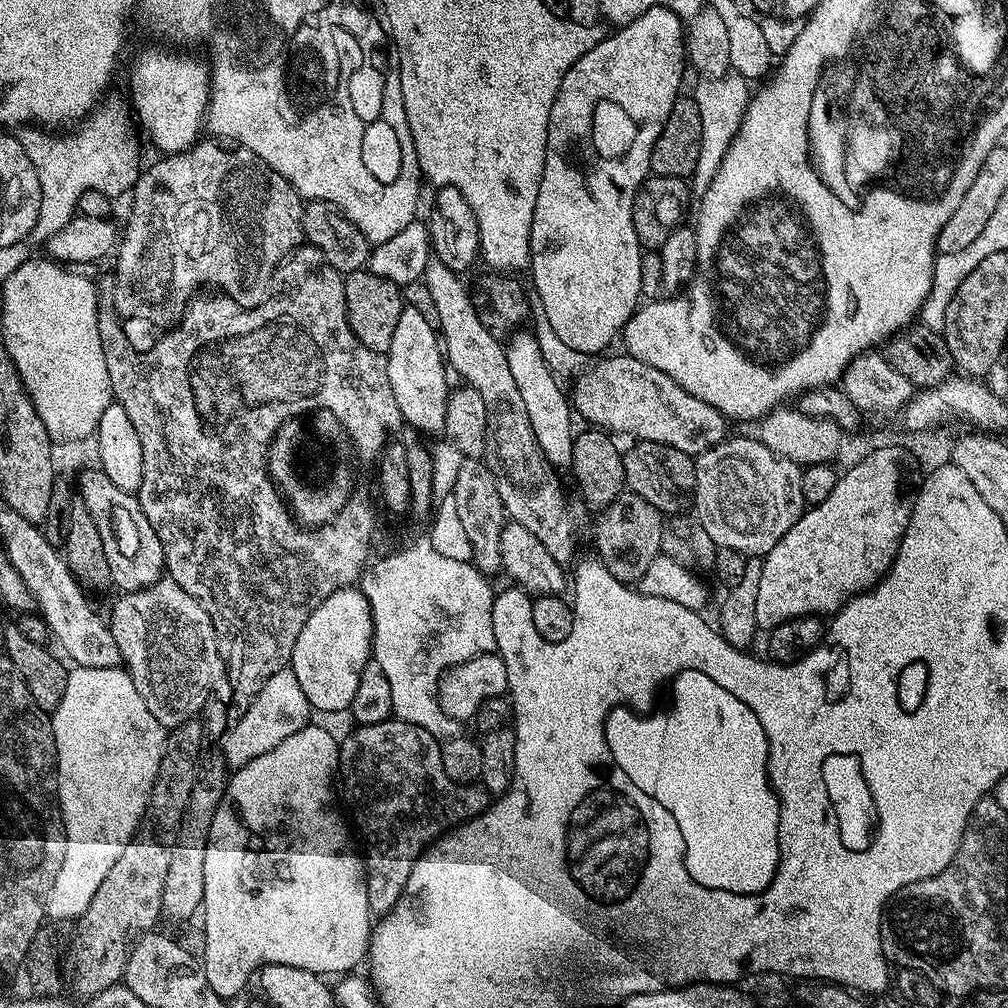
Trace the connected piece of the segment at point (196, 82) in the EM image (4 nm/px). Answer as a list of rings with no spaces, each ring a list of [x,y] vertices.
[[[148,48],[132,68],[130,108],[139,127],[140,124],[144,127],[145,134],[160,154],[187,152],[201,139],[211,89],[212,78],[207,63],[200,63],[192,56],[167,56],[156,48]]]

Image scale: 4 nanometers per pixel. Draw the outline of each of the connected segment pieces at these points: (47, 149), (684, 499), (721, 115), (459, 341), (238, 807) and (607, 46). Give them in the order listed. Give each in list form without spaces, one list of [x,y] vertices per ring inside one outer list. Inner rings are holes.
[[[116,100],[109,104],[101,103],[75,129],[76,136],[47,136],[44,133],[47,131],[36,126],[19,129],[20,145],[26,150],[30,162],[34,162],[40,199],[48,208],[48,220],[38,218],[32,227],[31,243],[47,245],[49,238],[58,234],[58,230],[62,230],[62,226],[66,226],[66,222],[77,215],[80,199],[86,190],[98,190],[110,198],[117,198],[123,192],[124,195],[131,193],[136,187],[141,169],[136,168],[136,144],[132,141],[134,120],[129,109],[125,105],[124,108]]]
[[[641,440],[633,443],[629,452],[623,453],[624,457],[624,483],[627,491],[638,494],[650,502],[661,514],[680,514],[685,511],[684,507],[693,503],[696,494],[696,462],[693,457],[687,456],[682,450],[674,450],[674,446],[666,446],[658,442]]]
[[[730,70],[724,76],[704,78],[694,91],[694,99],[698,106],[698,114],[702,114],[702,146],[698,150],[698,166],[691,177],[690,184],[697,193],[704,193],[710,186],[718,166],[722,166],[722,158],[730,146],[730,142],[738,134],[742,126],[742,118],[748,109],[750,99],[749,81],[739,71]]]
[[[429,262],[422,277],[422,284],[428,287],[428,296],[436,307],[435,319],[442,333],[447,363],[451,371],[456,371],[465,380],[463,383],[476,390],[485,402],[488,425],[483,455],[488,468],[496,475],[505,513],[515,523],[526,526],[526,530],[550,550],[550,558],[567,565],[576,544],[576,524],[568,513],[568,504],[556,477],[557,469],[549,464],[534,438],[522,394],[518,394],[514,374],[510,374],[506,362],[505,345],[479,321],[469,289],[466,286],[464,289],[460,280],[463,279],[457,273],[439,262]]]
[[[309,726],[309,727],[306,727],[306,728],[303,728],[303,729],[302,729],[302,730],[298,730],[298,734],[290,734],[290,738],[286,738],[286,739],[285,739],[285,740],[284,740],[284,741],[283,741],[283,742],[282,742],[282,743],[280,743],[280,744],[279,744],[279,745],[278,745],[278,746],[274,746],[274,750],[270,750],[270,751],[269,751],[269,752],[267,752],[267,753],[266,753],[266,754],[262,754],[262,755],[261,755],[261,756],[259,756],[259,757],[258,757],[258,758],[254,758],[254,759],[253,759],[253,760],[252,760],[252,761],[250,761],[250,762],[249,762],[249,764],[247,764],[247,765],[246,765],[246,766],[242,766],[242,767],[241,767],[241,768],[237,768],[237,769],[235,769],[235,771],[233,771],[233,772],[232,772],[232,773],[231,773],[231,776],[230,776],[230,779],[229,779],[229,782],[228,782],[228,786],[227,786],[227,788],[225,788],[225,790],[224,790],[224,797],[223,797],[223,798],[222,798],[222,802],[221,802],[221,803],[220,803],[220,805],[219,805],[219,806],[218,806],[218,810],[217,810],[217,811],[216,811],[216,813],[215,813],[215,814],[214,814],[214,822],[210,822],[210,834],[209,834],[209,835],[208,835],[208,841],[207,841],[207,842],[206,842],[206,866],[205,866],[205,867],[204,867],[204,873],[205,873],[205,874],[206,874],[206,882],[205,882],[205,883],[204,883],[204,902],[203,902],[203,905],[202,905],[202,911],[203,911],[203,912],[204,912],[204,914],[205,914],[205,930],[204,930],[204,932],[203,932],[203,937],[202,937],[202,945],[203,945],[203,944],[204,944],[204,956],[203,956],[203,955],[202,955],[202,963],[203,963],[203,966],[204,966],[204,973],[205,973],[205,974],[206,974],[206,982],[210,982],[210,990],[214,990],[214,994],[218,994],[218,995],[219,995],[219,996],[220,996],[220,999],[221,999],[221,1000],[227,1000],[227,1001],[231,1001],[231,1000],[232,1000],[232,999],[233,999],[233,997],[232,997],[232,996],[236,996],[236,995],[238,995],[238,994],[239,994],[239,992],[240,992],[240,991],[242,991],[242,990],[243,990],[243,988],[244,988],[244,987],[246,987],[246,986],[247,986],[247,984],[248,984],[248,975],[250,975],[250,974],[251,974],[251,972],[252,972],[252,971],[253,971],[253,972],[252,972],[252,975],[253,975],[253,973],[255,973],[255,972],[256,972],[256,971],[257,971],[257,970],[259,970],[259,969],[261,969],[261,968],[262,968],[262,967],[264,967],[264,965],[266,965],[266,964],[274,964],[274,963],[280,963],[280,964],[281,964],[281,965],[282,965],[282,966],[296,966],[296,967],[298,967],[298,968],[299,968],[299,969],[301,969],[301,970],[308,970],[308,971],[312,971],[312,972],[315,972],[315,973],[319,973],[319,974],[327,974],[327,973],[326,973],[326,972],[336,972],[336,973],[335,973],[335,974],[348,974],[348,973],[351,973],[351,972],[352,972],[352,971],[353,971],[353,970],[356,970],[356,969],[359,969],[359,968],[356,968],[356,967],[358,967],[358,966],[359,966],[359,964],[360,964],[360,967],[361,967],[361,965],[363,965],[363,964],[364,964],[364,963],[365,963],[365,960],[366,960],[366,957],[367,957],[367,955],[368,955],[368,939],[369,939],[369,938],[371,938],[371,936],[372,936],[372,929],[373,929],[373,927],[374,927],[374,917],[373,917],[373,914],[372,914],[372,911],[371,911],[371,910],[369,910],[369,908],[368,908],[368,878],[367,878],[367,875],[366,875],[366,873],[365,873],[365,870],[364,870],[364,862],[363,862],[363,859],[362,859],[362,856],[361,856],[361,853],[360,853],[360,852],[359,852],[359,851],[358,851],[358,848],[357,848],[357,852],[358,852],[358,853],[356,853],[356,848],[355,848],[355,846],[354,846],[354,845],[352,845],[352,836],[351,836],[351,834],[350,834],[350,833],[348,833],[348,824],[347,824],[347,822],[346,822],[346,821],[344,821],[344,816],[343,816],[343,814],[342,814],[342,813],[340,813],[340,812],[339,812],[339,810],[338,810],[338,809],[336,809],[336,792],[335,792],[335,790],[334,790],[334,789],[332,789],[332,783],[333,783],[333,784],[334,784],[334,785],[335,785],[335,784],[336,784],[336,783],[337,783],[337,780],[338,780],[338,769],[339,769],[339,767],[340,767],[340,750],[339,750],[339,747],[338,747],[338,740],[337,740],[337,737],[335,737],[335,738],[334,738],[334,737],[332,737],[332,736],[331,736],[331,734],[330,734],[330,733],[328,733],[328,732],[327,732],[327,730],[326,730],[326,729],[324,729],[324,728],[315,728],[315,726]]]
[[[651,8],[629,24],[617,27],[613,36],[597,39],[594,50],[582,54],[570,70],[562,78],[562,86],[554,98],[554,106],[550,110],[548,137],[546,138],[546,158],[542,170],[542,182],[538,186],[538,202],[534,206],[534,218],[530,230],[530,273],[532,284],[536,287],[535,299],[542,302],[542,310],[546,310],[546,318],[554,334],[566,342],[574,350],[585,354],[600,352],[612,339],[619,337],[624,331],[624,324],[636,313],[642,295],[642,260],[644,252],[638,234],[634,230],[632,207],[636,191],[650,175],[650,154],[654,150],[654,142],[658,134],[662,134],[662,126],[666,126],[666,118],[674,106],[677,96],[681,95],[680,79],[686,69],[686,28],[679,16],[675,16],[669,8]]]

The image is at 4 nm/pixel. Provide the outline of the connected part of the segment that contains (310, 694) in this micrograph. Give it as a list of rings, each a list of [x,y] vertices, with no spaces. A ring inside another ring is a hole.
[[[359,587],[340,588],[330,598],[322,601],[306,618],[294,650],[290,667],[302,694],[319,712],[340,712],[351,709],[354,693],[358,690],[358,678],[372,660],[372,615],[366,598]]]

